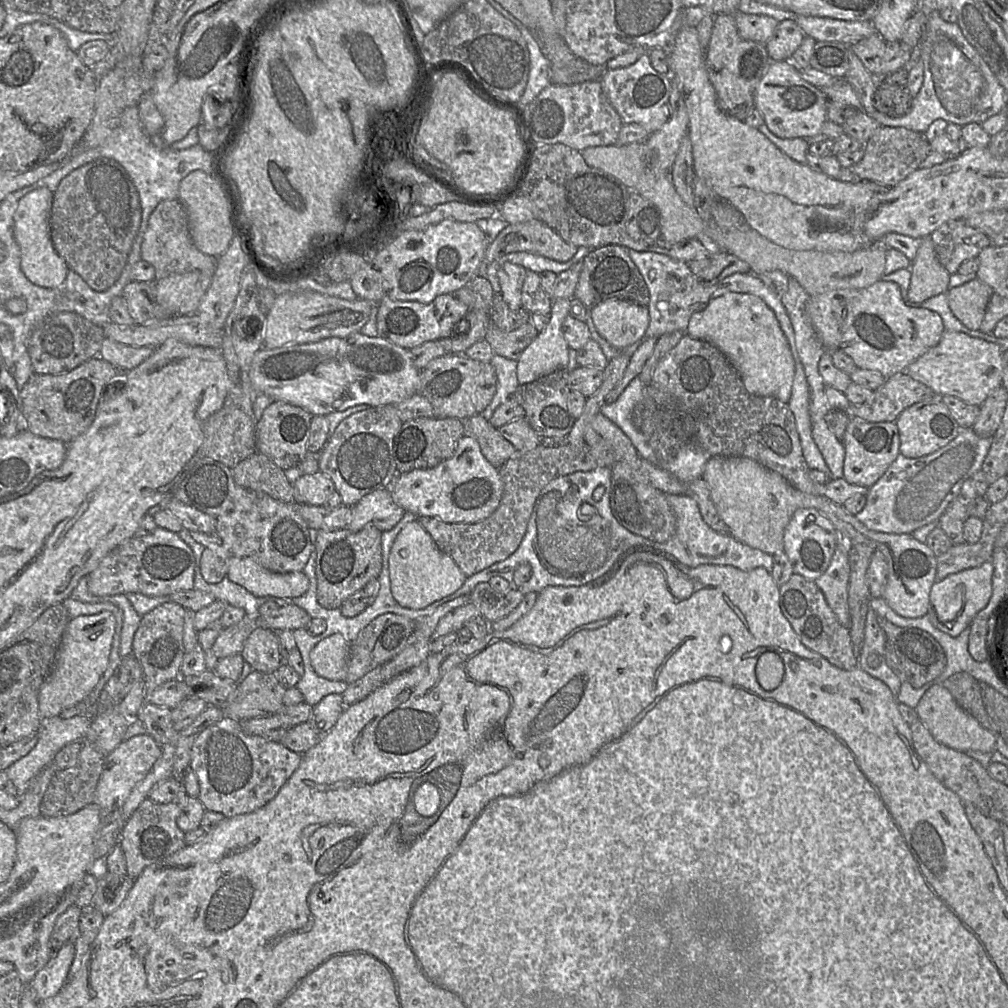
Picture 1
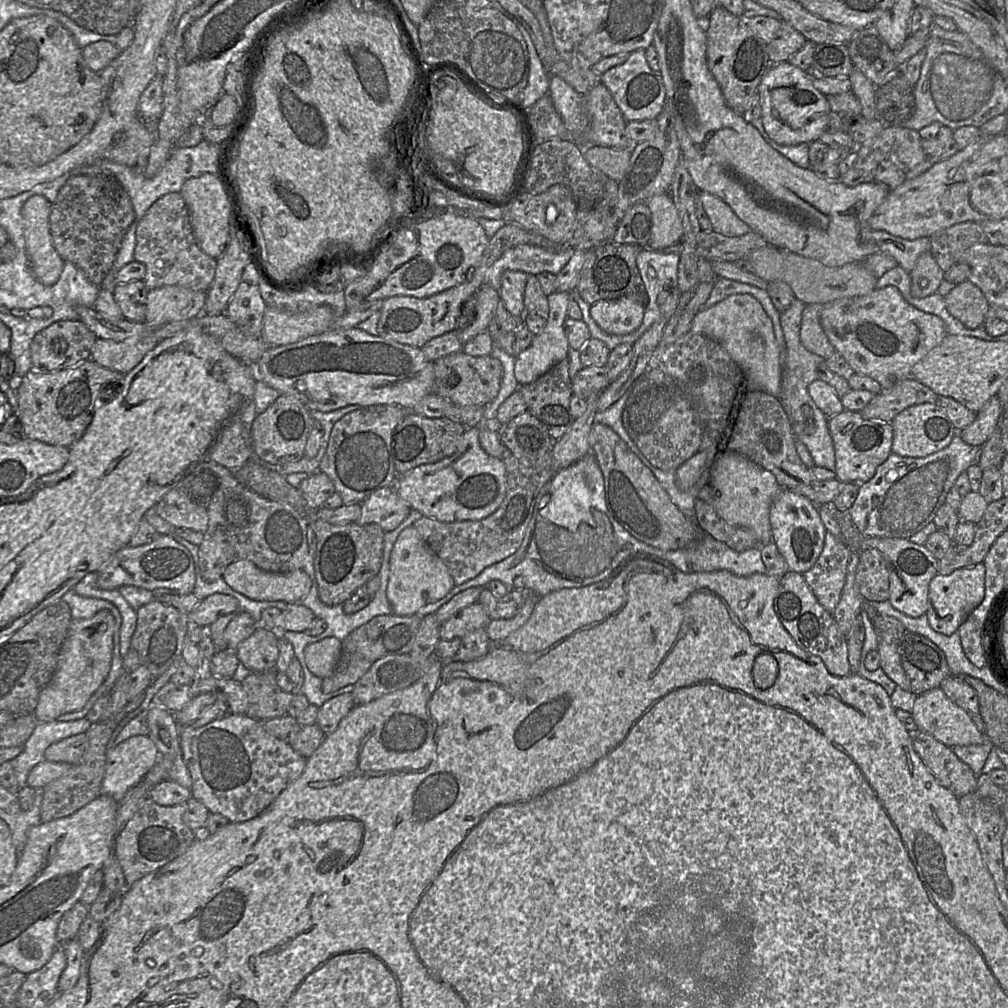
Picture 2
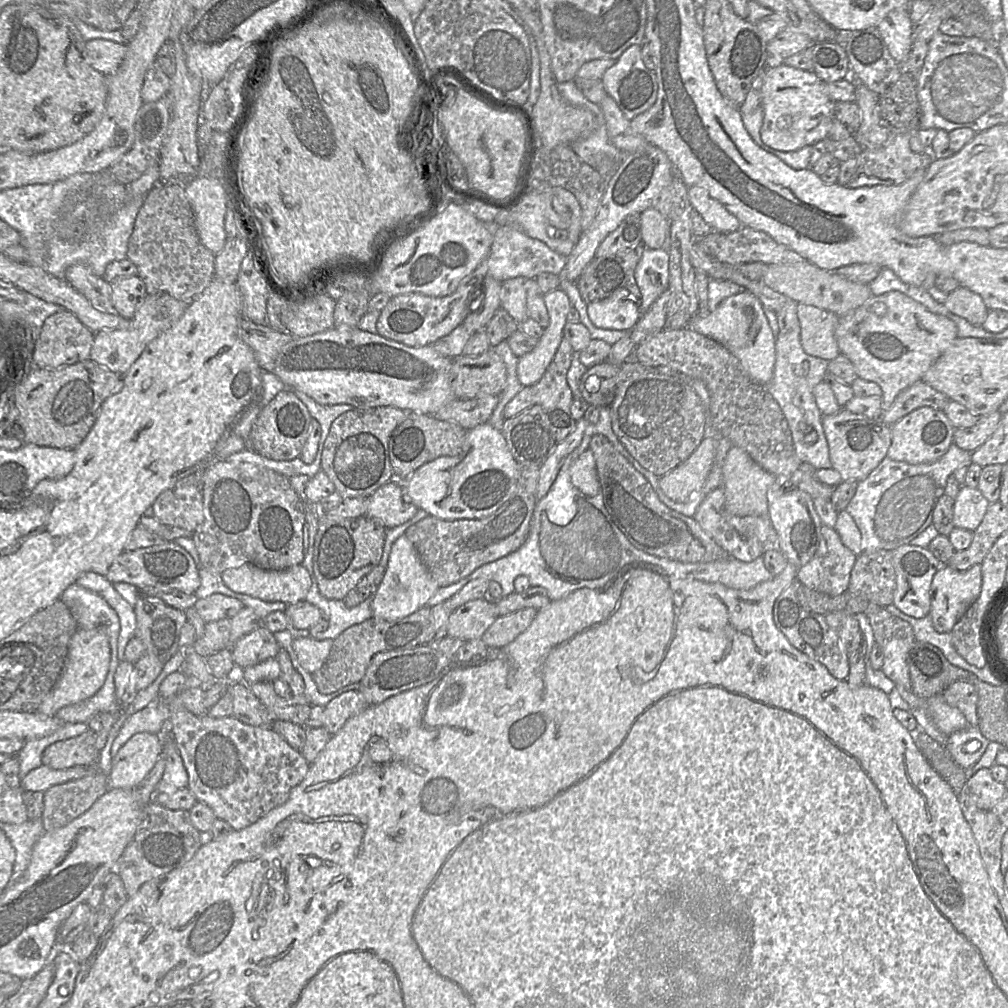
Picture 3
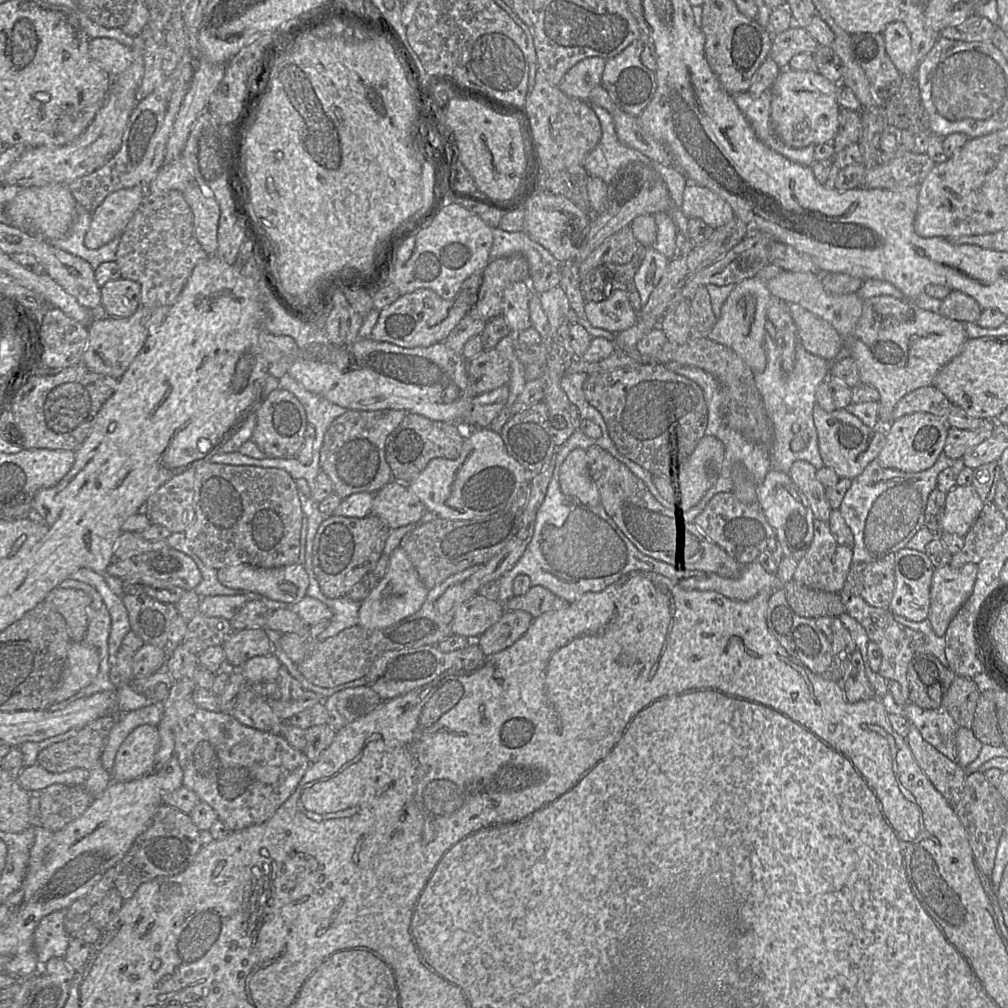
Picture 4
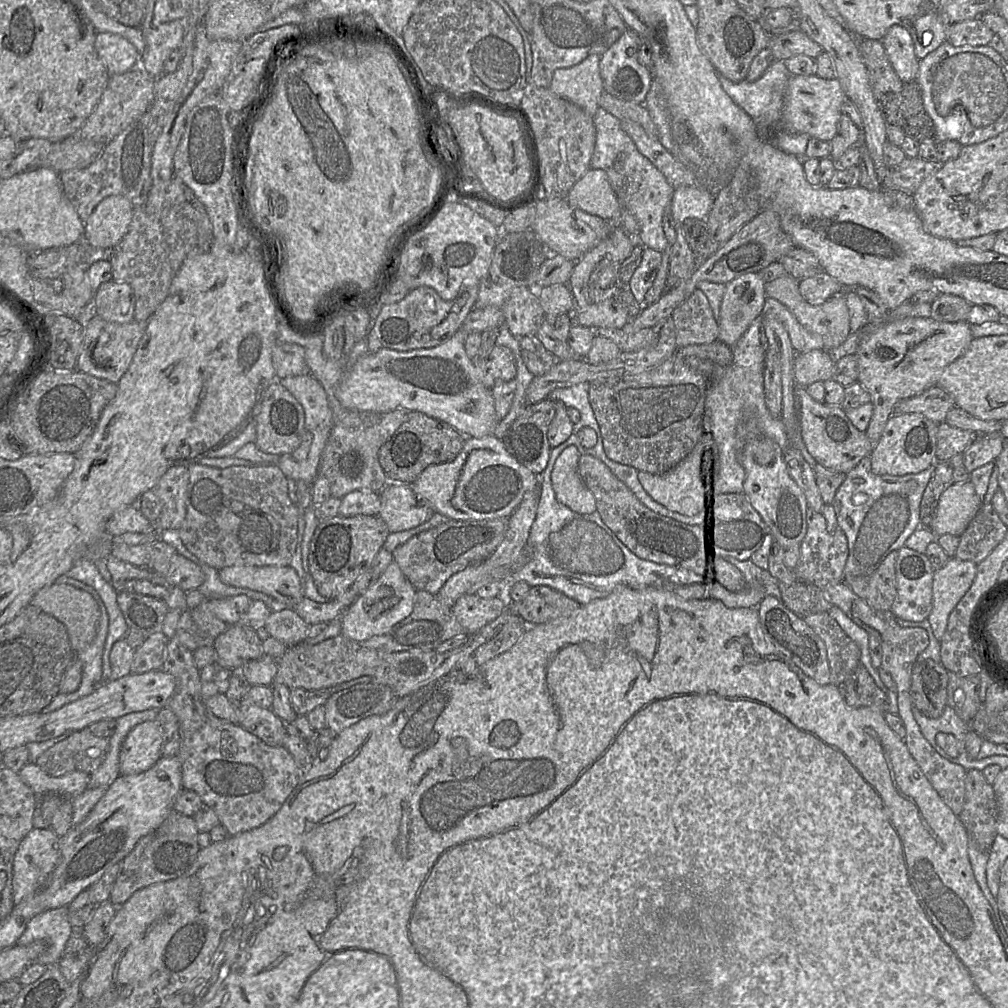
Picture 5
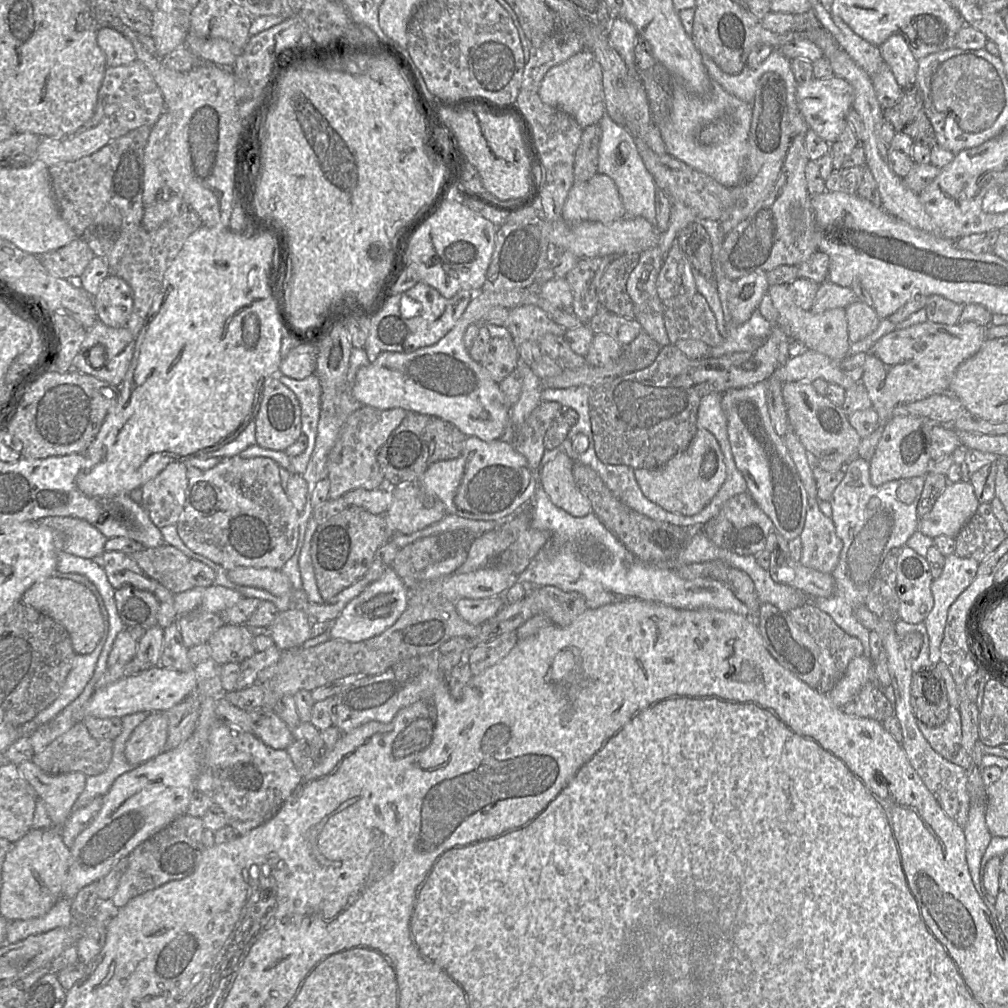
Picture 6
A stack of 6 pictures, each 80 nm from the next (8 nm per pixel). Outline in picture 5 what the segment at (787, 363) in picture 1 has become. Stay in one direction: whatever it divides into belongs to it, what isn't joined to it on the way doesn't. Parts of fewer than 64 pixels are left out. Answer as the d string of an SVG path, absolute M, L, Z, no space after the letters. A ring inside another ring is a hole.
M759 273L743 275L727 284L718 341L733 347L752 322L762 316L766 298L766 282Z

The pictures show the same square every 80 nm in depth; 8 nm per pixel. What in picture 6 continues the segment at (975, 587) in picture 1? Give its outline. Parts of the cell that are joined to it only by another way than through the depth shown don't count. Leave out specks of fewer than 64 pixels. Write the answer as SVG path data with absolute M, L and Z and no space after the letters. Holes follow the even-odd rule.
M950 554L945 557L941 574L931 583L933 607L923 623L929 637L929 659L932 664L940 661L940 644L948 609L973 581L978 565L972 558Z

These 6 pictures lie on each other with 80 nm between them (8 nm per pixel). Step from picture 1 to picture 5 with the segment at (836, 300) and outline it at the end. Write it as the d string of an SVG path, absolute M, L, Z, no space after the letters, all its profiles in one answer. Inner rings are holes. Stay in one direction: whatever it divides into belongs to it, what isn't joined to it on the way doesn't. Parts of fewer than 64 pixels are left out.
M862 286L855 288L856 294L863 301L870 323L875 325L875 329L863 338L855 355L858 358L858 382L871 395L874 406L873 417L865 433L869 441L876 445L888 420L894 414L895 406L936 386L945 369L966 352L974 337L967 321L942 322L931 317L890 319L890 311L877 293Z

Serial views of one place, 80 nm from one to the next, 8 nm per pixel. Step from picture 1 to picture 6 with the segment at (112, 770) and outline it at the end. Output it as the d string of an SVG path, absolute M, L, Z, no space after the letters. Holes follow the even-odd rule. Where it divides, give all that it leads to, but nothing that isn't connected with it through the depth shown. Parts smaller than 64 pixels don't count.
M163 712L149 713L131 733L125 746L125 757L135 767L166 750L168 720Z

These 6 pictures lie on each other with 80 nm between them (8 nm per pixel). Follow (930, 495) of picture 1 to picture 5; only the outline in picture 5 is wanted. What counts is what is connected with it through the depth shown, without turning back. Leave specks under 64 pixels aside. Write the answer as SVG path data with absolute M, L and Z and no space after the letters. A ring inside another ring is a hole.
M867 456L847 473L832 503L838 525L848 541L849 554L844 568L844 581L871 574L889 553L903 547L910 535L921 526L920 504L934 476L934 469L935 465L932 465L916 474L880 476L873 473L871 457Z

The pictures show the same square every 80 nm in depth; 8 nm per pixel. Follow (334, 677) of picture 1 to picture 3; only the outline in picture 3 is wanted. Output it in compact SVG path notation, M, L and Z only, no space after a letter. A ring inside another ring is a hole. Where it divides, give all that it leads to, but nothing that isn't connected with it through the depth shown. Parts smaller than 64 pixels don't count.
M297 637L292 642L292 648L301 667L312 674L327 659L332 644L332 639L317 641L311 637Z

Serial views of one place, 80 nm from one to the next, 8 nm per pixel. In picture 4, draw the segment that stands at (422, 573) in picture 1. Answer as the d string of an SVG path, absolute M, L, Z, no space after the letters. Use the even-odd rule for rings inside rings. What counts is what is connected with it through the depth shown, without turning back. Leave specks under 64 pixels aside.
M399 546L389 555L385 575L377 582L366 598L360 602L358 626L365 629L388 627L417 612L427 598L425 587L413 564Z

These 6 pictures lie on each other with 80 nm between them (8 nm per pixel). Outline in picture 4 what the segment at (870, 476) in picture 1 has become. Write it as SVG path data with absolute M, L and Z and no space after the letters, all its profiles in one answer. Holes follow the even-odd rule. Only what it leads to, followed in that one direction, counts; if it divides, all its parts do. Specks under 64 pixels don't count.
M818 404L813 408L819 453L825 466L832 468L840 478L853 479L876 459L886 443L886 429L882 425L868 427L858 417L845 409L827 412Z

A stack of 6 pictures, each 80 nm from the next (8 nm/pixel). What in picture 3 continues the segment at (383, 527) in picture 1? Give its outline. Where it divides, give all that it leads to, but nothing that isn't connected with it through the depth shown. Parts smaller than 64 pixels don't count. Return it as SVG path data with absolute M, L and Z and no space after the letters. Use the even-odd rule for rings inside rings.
M394 477L367 498L366 516L379 520L387 529L407 522L418 510Z

